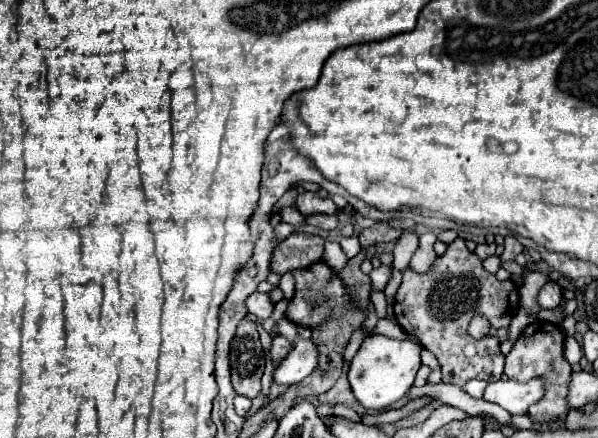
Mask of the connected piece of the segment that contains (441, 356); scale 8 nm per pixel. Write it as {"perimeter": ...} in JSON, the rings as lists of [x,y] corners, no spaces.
{"perimeter":[[[462,239],[448,245],[446,253],[436,257],[428,273],[416,273],[412,267],[402,271],[402,283],[396,293],[394,315],[400,327],[416,335],[420,343],[436,355],[442,365],[442,381],[464,387],[470,379],[498,381],[504,369],[504,355],[496,337],[486,335],[474,339],[468,335],[468,325],[474,315],[484,315],[492,329],[508,327],[512,315],[520,309],[520,293],[512,281],[498,281],[482,267],[482,261],[466,249]]]}

